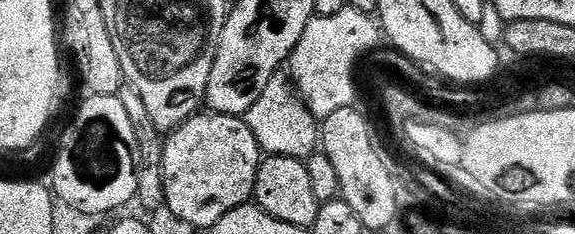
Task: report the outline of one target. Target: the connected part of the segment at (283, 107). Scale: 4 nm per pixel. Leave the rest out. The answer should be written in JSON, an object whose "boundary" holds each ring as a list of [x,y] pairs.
{"boundary":[[[280,71],[269,79],[261,99],[253,103],[251,110],[245,114],[247,125],[253,131],[260,150],[273,157],[298,157],[306,159],[316,152],[321,145],[321,125],[309,111],[288,74]]]}

